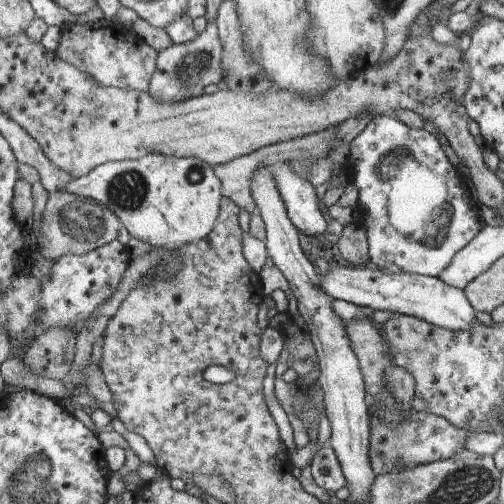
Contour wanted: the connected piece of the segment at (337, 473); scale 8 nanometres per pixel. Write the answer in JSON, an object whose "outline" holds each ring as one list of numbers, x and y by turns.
{"outline":[[331,444,317,452,310,468,314,481,324,490,335,493,347,485,341,462]]}

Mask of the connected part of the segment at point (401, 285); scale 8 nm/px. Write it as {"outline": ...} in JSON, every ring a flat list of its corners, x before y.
{"outline":[[337,263,328,274,319,276,321,286,333,298,373,308,373,311,389,311,408,315,431,325,451,331,469,330,476,321,473,308,465,298,463,290,443,284,437,277,409,275,403,272,387,274,369,266,356,268,353,265]]}

